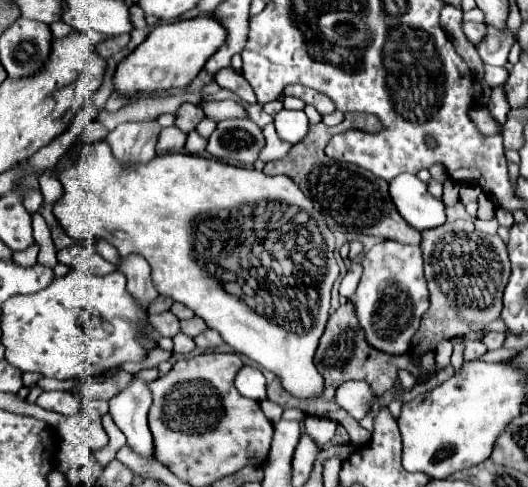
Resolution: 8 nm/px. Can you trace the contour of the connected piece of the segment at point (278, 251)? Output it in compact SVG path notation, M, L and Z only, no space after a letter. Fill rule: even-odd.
M81 141L75 143L67 149L65 155L59 157L57 165L55 165L55 173L57 179L63 185L63 195L55 201L53 205L53 215L57 217L59 225L63 227L63 231L76 241L85 241L88 244L94 243L97 239L103 239L107 243L111 243L121 257L129 255L129 253L137 253L141 257L147 259L147 263L153 269L153 283L157 287L157 291L161 295L169 295L175 301L187 305L189 309L195 311L197 317L201 317L209 329L219 331L221 339L239 355L245 355L253 361L257 361L259 365L263 365L265 369L273 371L281 383L283 389L289 391L293 397L299 399L307 399L307 397L319 397L323 391L323 377L319 375L315 363L313 363L313 355L315 349L319 345L319 337L323 335L327 317L329 317L329 299L331 299L331 285L333 281L339 277L339 267L335 263L335 237L333 233L327 229L323 217L311 207L311 201L303 195L303 191L285 175L277 175L277 177L269 177L263 171L257 169L245 169L245 167L233 167L227 165L219 159L207 159L207 157L197 157L197 155L189 155L189 153L165 153L165 155L157 155L153 161L143 163L143 165L131 165L131 167L119 167L115 155L111 153L111 147L107 145L107 141ZM237 215L245 221L241 221L239 225L235 223Z

